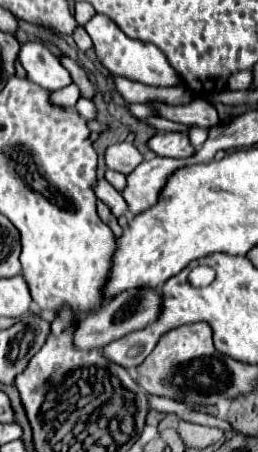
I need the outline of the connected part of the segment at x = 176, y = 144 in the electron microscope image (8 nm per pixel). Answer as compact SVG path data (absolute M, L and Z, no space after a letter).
M161 132L149 140L149 148L157 156L167 156L167 158L189 158L195 154L189 136L181 132Z

